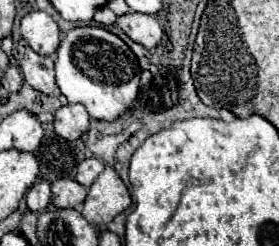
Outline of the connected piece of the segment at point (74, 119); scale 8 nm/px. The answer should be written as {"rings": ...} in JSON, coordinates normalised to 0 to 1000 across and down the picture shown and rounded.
{"rings":[[[237,423],[194,463],[194,528],[229,569],[280,569],[315,528],[323,472],[294,423]]]}

